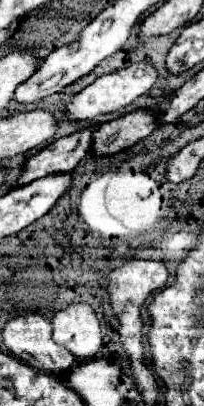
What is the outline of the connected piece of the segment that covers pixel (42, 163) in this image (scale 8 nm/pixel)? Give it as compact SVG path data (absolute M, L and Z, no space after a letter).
M88 126L66 138L60 138L60 140L54 140L52 144L48 144L44 150L40 150L32 158L28 158L24 174L18 178L16 184L22 186L32 180L44 178L48 174L74 170L78 166L78 162L92 148L92 132L94 130Z

